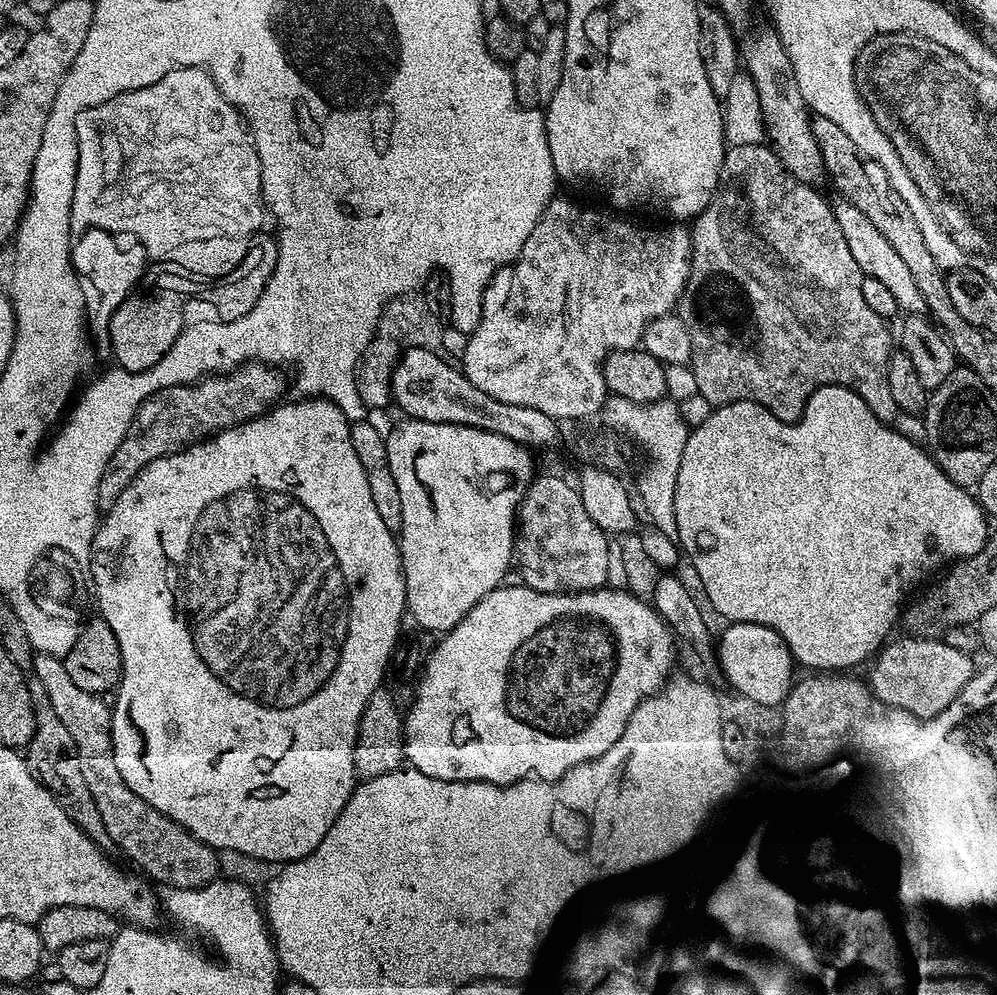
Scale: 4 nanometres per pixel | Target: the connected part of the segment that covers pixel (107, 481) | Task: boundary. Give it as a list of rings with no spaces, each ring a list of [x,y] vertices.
[[[259,362],[241,364],[231,372],[222,372],[204,377],[195,384],[179,384],[158,390],[149,400],[143,400],[131,420],[130,429],[117,450],[110,456],[102,479],[98,482],[97,508],[106,510],[118,502],[118,494],[126,490],[154,458],[181,452],[200,440],[207,440],[217,432],[224,432],[239,424],[262,416],[281,399],[284,380],[275,367]]]

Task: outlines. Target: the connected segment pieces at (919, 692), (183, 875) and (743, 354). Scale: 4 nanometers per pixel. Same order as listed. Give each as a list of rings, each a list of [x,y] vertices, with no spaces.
[[[940,638],[903,639],[893,639],[887,646],[881,647],[878,655],[871,661],[872,673],[866,676],[867,683],[871,692],[884,703],[901,707],[919,718],[936,716],[946,710],[950,702],[954,702],[956,695],[972,680],[973,657],[962,650],[954,650],[954,646],[945,644]]]
[[[39,653],[32,661],[31,671],[38,682],[42,682],[50,697],[50,706],[54,706],[54,714],[58,714],[62,726],[70,730],[70,738],[74,738],[74,746],[82,762],[82,775],[86,777],[86,786],[90,786],[90,794],[94,794],[94,806],[98,806],[98,814],[102,814],[102,826],[106,826],[109,841],[113,845],[116,843],[141,868],[137,869],[157,885],[200,888],[217,879],[217,853],[212,847],[191,836],[166,814],[154,810],[154,806],[142,802],[142,798],[122,782],[122,774],[118,774],[118,766],[114,766],[109,701],[104,701],[107,699],[103,695],[82,690],[82,686],[74,686],[59,656]]]
[[[733,143],[731,147],[724,153],[724,161],[720,167],[720,181],[716,187],[716,192],[712,196],[712,201],[706,206],[706,210],[701,212],[696,217],[694,223],[691,225],[690,231],[692,233],[692,261],[690,262],[690,270],[688,271],[688,281],[684,287],[684,292],[680,296],[678,305],[678,314],[686,322],[686,330],[690,330],[690,346],[692,347],[692,358],[690,361],[690,369],[692,368],[692,376],[696,379],[695,391],[700,393],[707,402],[713,406],[722,404],[733,404],[739,400],[753,400],[756,404],[761,404],[766,410],[770,410],[770,414],[774,414],[780,420],[795,422],[800,419],[804,412],[804,407],[809,398],[814,394],[814,390],[818,390],[822,386],[830,386],[837,384],[843,388],[854,390],[858,394],[858,398],[862,398],[862,402],[866,402],[866,406],[870,406],[870,410],[874,410],[874,414],[884,424],[892,424],[898,411],[894,398],[890,395],[890,378],[888,377],[888,367],[890,366],[890,358],[894,351],[894,332],[890,327],[889,321],[884,320],[878,314],[874,314],[874,310],[870,310],[870,306],[866,306],[865,298],[862,294],[862,278],[864,273],[861,272],[858,262],[854,262],[854,258],[850,255],[850,246],[846,246],[846,238],[842,235],[842,226],[838,226],[838,218],[836,217],[833,205],[827,204],[822,197],[816,193],[817,189],[810,184],[804,184],[801,180],[796,180],[786,171],[782,166],[782,162],[772,151],[767,143],[755,144],[754,146],[742,146],[741,144]]]

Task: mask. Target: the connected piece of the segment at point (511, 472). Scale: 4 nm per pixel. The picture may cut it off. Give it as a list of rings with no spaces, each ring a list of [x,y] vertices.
[[[405,419],[405,424],[397,423],[386,437],[388,445],[389,468],[398,484],[398,495],[402,498],[402,522],[398,533],[400,546],[400,561],[404,571],[404,602],[406,608],[415,615],[420,628],[425,632],[443,634],[449,632],[464,615],[473,608],[483,596],[490,594],[505,583],[504,575],[514,564],[514,539],[518,520],[520,499],[524,491],[534,479],[532,472],[532,456],[527,447],[517,444],[510,437],[503,437],[500,433],[490,430],[476,429],[474,426],[443,424],[442,422],[428,422],[415,419]]]

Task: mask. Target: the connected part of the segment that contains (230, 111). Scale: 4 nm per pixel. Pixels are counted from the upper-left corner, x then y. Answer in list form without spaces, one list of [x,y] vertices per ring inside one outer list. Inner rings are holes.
[[[173,68],[167,72],[162,79],[154,82],[145,88],[139,88],[133,92],[121,92],[113,100],[107,100],[104,104],[99,104],[96,108],[87,108],[78,114],[76,119],[76,138],[78,140],[78,170],[76,171],[76,181],[74,182],[74,202],[71,206],[70,218],[77,229],[82,225],[104,225],[104,228],[128,229],[140,236],[147,253],[165,253],[171,245],[180,244],[181,241],[195,239],[196,237],[196,216],[202,210],[202,196],[204,198],[220,198],[220,194],[230,194],[234,184],[240,180],[240,188],[236,198],[230,202],[234,210],[239,210],[241,215],[246,216],[253,210],[263,211],[265,209],[264,196],[261,194],[262,178],[260,177],[260,163],[256,148],[252,144],[252,137],[248,135],[248,129],[240,111],[218,90],[218,86],[213,82],[211,76],[203,68]]]

